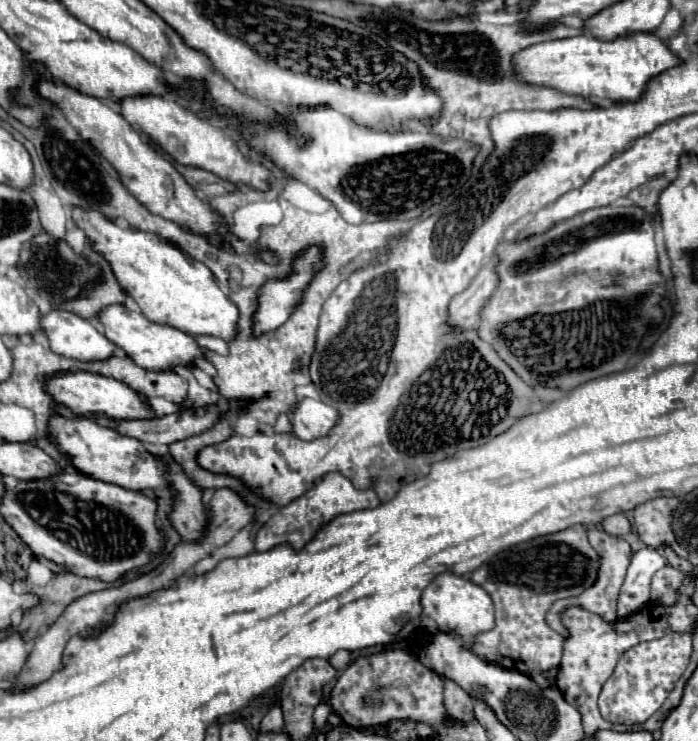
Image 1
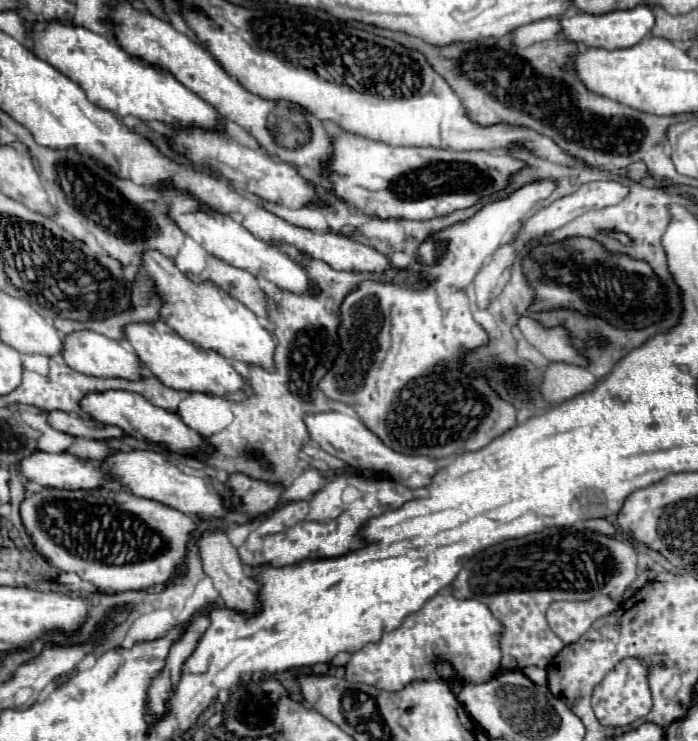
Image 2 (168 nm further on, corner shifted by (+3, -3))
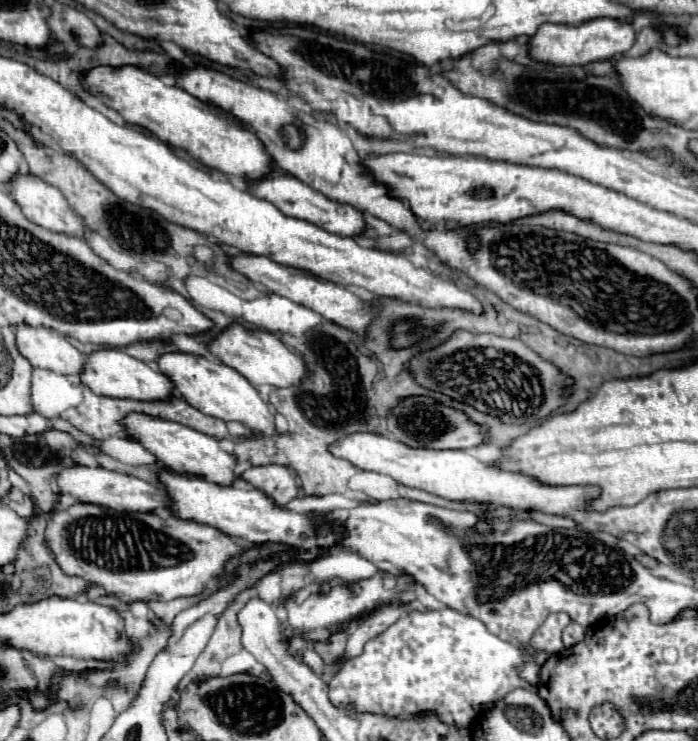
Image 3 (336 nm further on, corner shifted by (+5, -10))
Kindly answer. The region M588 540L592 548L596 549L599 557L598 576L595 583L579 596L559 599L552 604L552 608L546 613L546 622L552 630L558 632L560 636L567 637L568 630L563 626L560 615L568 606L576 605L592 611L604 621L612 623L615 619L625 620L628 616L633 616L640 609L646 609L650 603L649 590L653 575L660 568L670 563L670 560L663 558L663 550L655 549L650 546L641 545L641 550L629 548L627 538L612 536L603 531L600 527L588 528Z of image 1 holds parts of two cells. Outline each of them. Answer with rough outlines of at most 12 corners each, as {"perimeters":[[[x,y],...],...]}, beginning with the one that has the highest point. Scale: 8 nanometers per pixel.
{"perimeters":[[[588,528],[599,557],[595,583],[559,599],[546,622],[567,637],[560,615],[576,605],[612,623],[634,548],[627,538]],[[641,545],[630,558],[616,619],[650,603],[653,575],[670,563],[663,550]]]}

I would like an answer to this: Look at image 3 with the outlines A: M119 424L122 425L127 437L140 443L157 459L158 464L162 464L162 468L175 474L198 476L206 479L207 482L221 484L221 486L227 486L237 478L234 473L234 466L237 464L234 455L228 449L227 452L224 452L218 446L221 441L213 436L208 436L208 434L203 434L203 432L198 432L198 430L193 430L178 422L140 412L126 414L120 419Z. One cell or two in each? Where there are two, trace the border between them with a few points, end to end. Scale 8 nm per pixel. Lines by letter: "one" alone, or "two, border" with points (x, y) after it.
A: one

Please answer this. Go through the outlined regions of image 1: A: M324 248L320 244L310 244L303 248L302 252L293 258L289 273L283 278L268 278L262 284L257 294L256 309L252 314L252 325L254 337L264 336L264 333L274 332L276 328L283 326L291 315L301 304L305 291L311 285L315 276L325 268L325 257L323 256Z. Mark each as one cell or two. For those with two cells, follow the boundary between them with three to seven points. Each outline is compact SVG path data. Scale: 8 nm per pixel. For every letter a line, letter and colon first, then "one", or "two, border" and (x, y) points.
A: one

